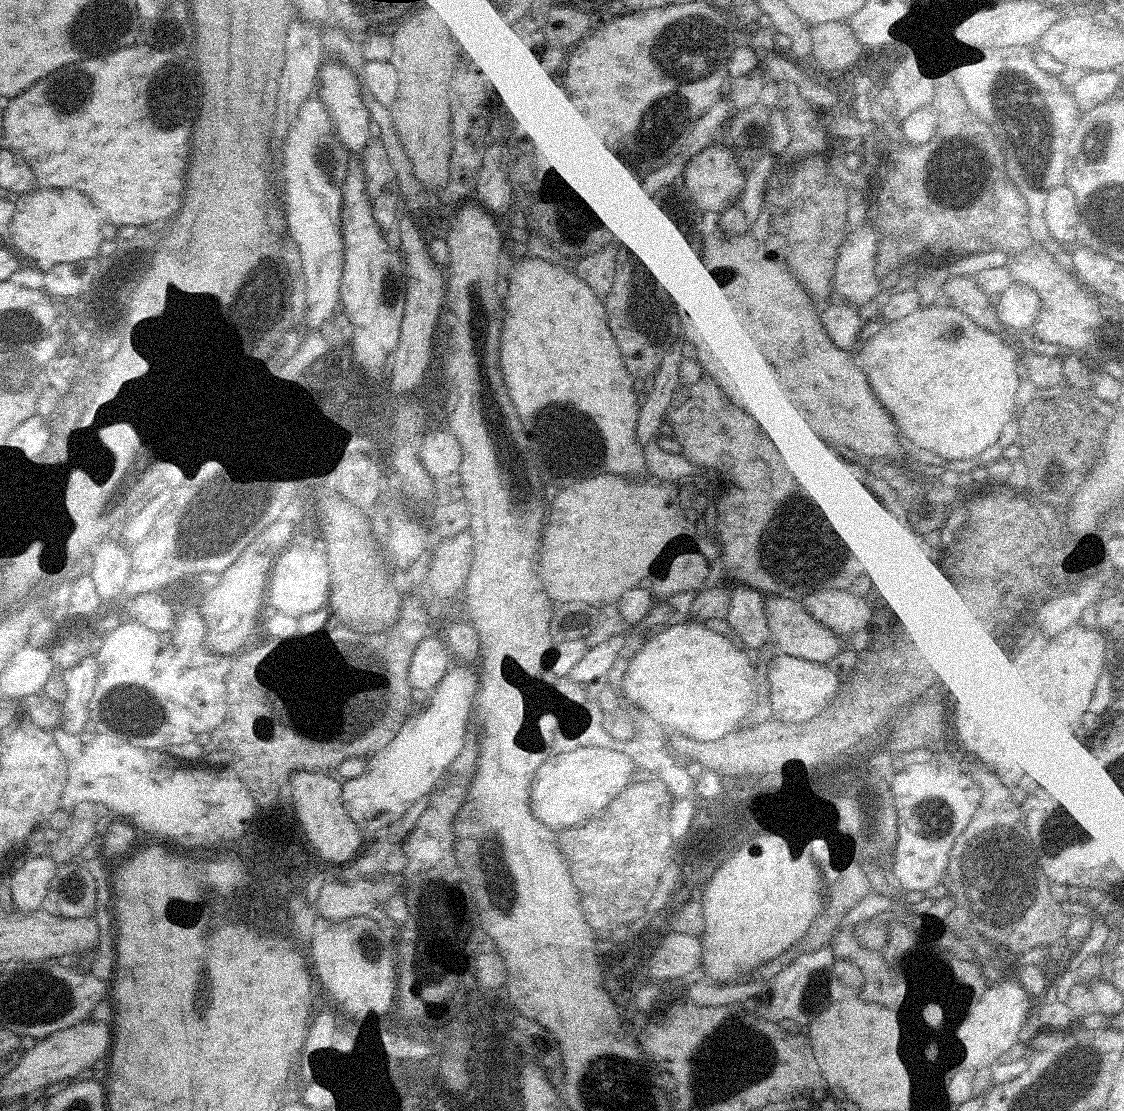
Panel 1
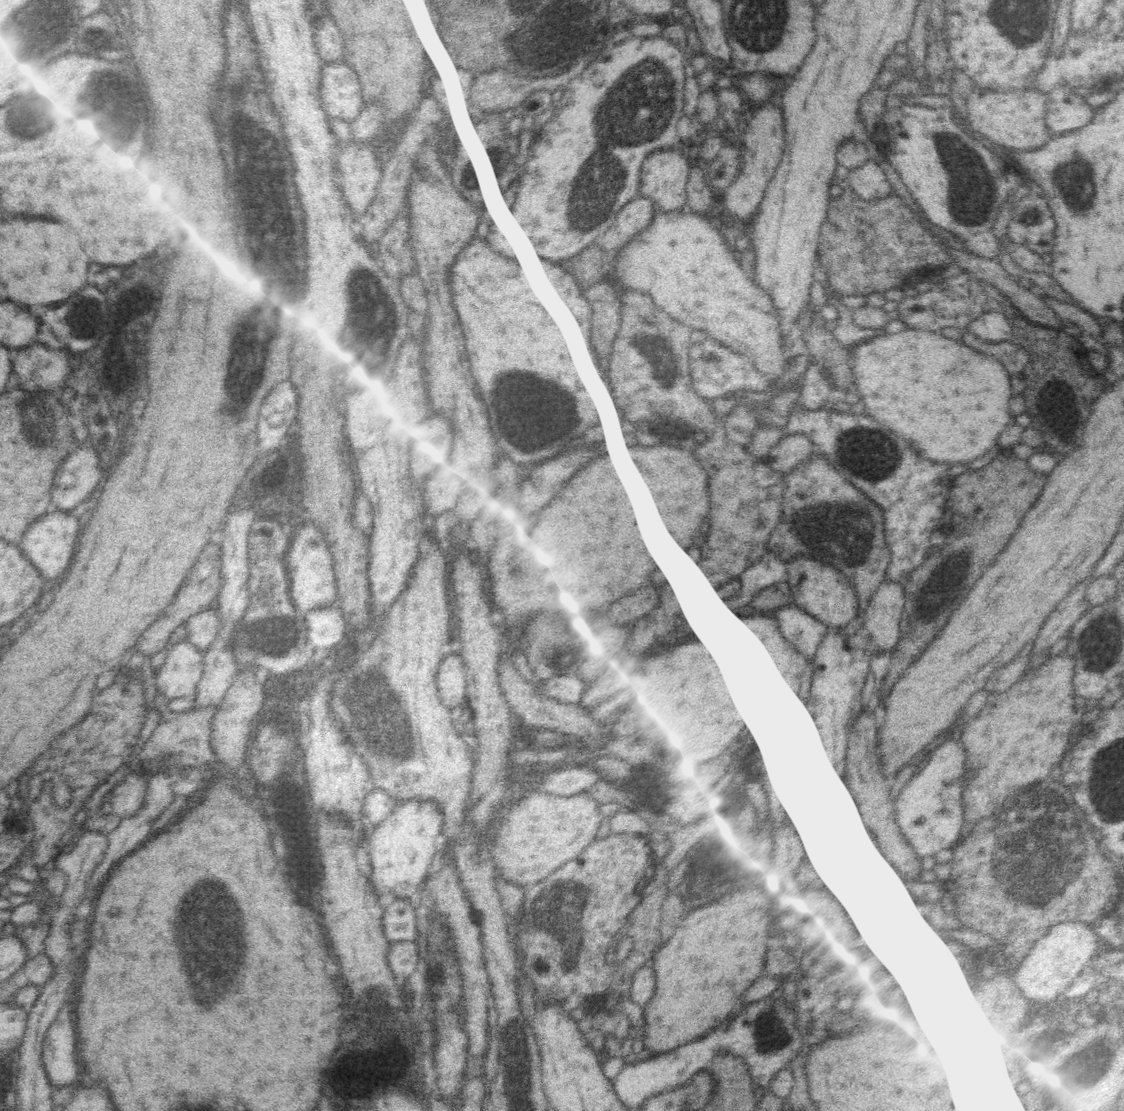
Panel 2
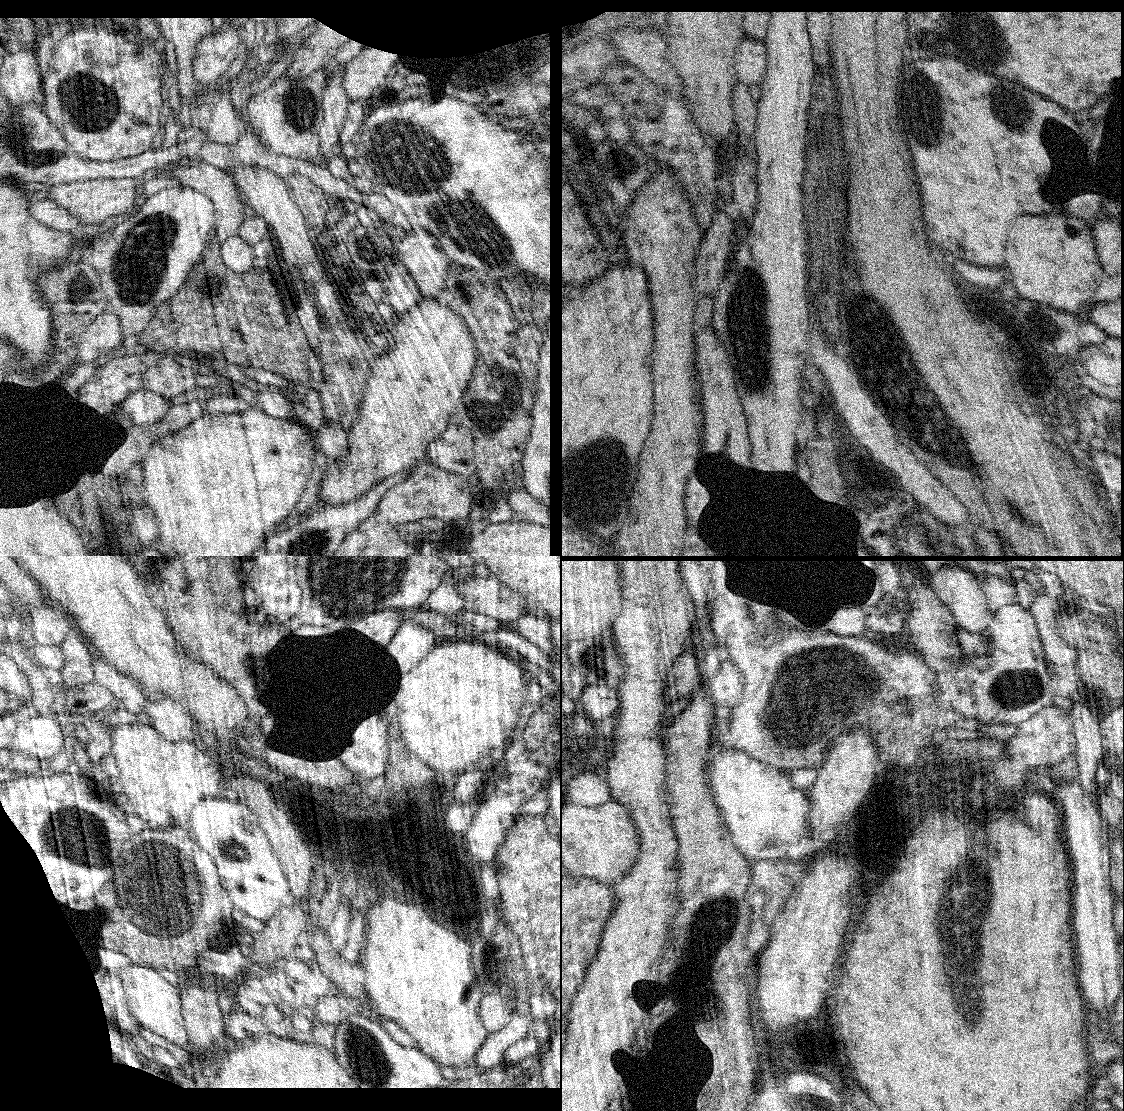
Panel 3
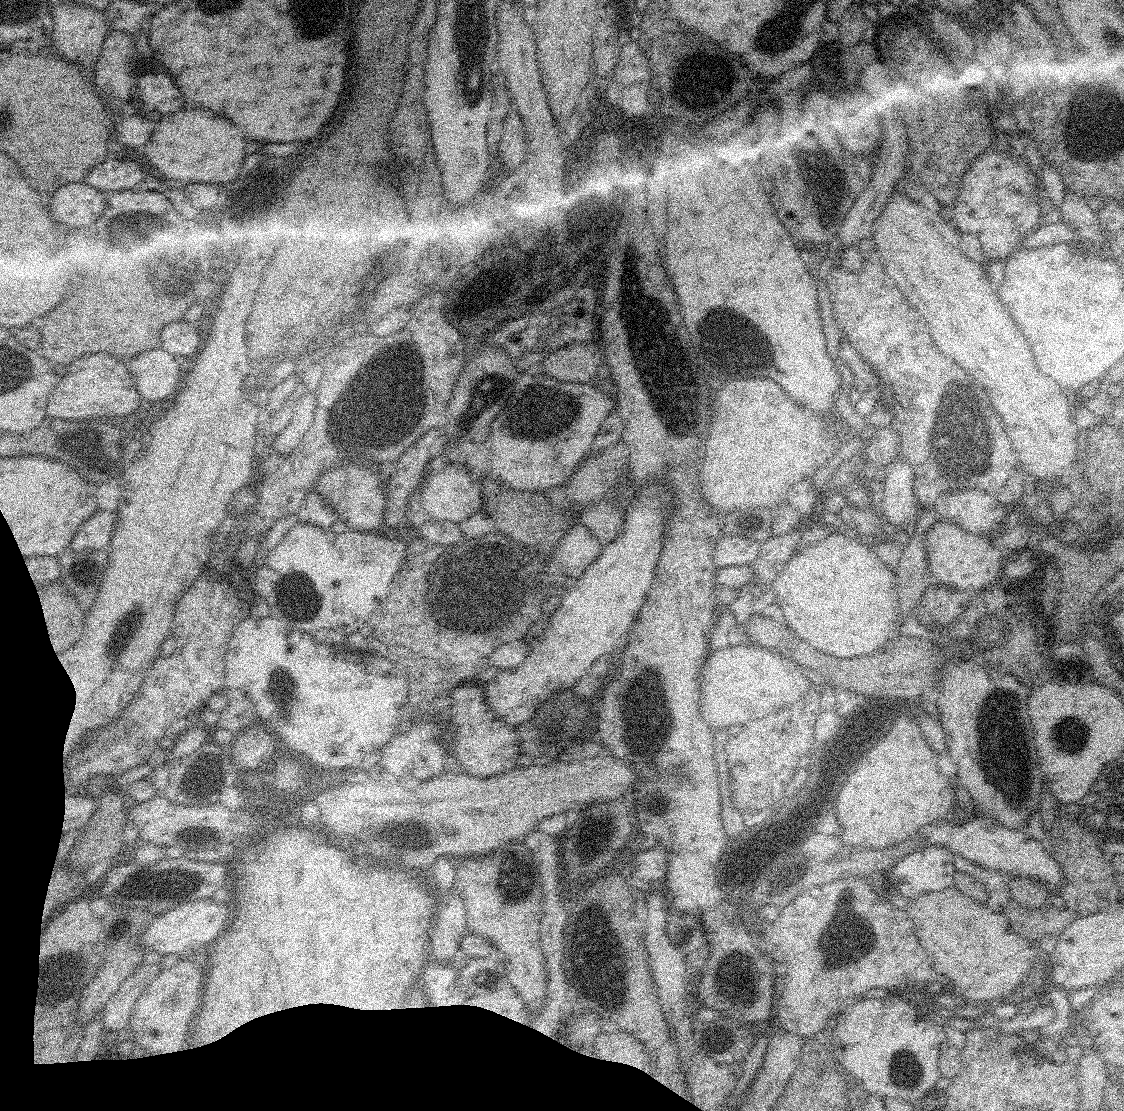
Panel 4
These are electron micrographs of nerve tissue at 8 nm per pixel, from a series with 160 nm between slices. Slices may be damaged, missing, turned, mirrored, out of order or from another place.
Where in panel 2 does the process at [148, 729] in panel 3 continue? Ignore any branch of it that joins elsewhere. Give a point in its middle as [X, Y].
[1018, 737]

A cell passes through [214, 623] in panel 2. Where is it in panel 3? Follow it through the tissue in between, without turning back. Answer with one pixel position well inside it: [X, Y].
[998, 592]

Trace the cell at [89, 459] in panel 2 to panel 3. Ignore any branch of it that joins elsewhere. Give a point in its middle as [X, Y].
[1114, 476]

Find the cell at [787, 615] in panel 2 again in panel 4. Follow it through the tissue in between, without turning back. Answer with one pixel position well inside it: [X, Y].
[900, 506]

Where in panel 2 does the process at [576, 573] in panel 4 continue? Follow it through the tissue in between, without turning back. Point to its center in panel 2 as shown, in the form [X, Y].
[452, 686]

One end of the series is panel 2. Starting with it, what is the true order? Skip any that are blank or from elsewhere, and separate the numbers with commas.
2, 3, 1, 4

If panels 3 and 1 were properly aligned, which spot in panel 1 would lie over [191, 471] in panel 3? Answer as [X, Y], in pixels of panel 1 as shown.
[971, 379]

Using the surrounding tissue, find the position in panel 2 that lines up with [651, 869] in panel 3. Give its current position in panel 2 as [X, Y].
[514, 875]

